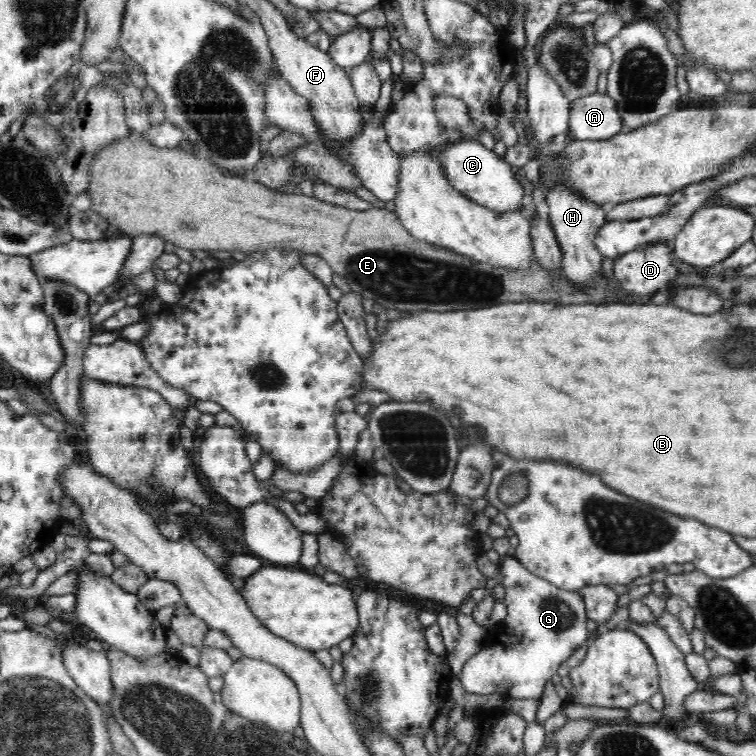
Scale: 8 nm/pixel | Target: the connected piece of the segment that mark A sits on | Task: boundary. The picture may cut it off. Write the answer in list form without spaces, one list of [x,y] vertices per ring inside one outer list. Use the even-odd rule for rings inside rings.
[[[594,93],[570,102],[569,129],[575,140],[597,141],[612,138],[623,130],[616,100],[606,93]]]

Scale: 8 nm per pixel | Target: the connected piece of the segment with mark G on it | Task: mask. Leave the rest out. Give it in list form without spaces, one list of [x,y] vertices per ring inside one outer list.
[[[514,553],[503,556],[497,576],[504,586],[506,596],[502,602],[508,608],[507,617],[502,623],[486,632],[478,653],[472,655],[463,665],[457,677],[457,690],[466,690],[472,694],[502,694],[504,698],[540,699],[546,682],[556,674],[560,664],[568,660],[574,650],[580,648],[588,638],[586,622],[588,617],[585,603],[579,591],[564,590],[548,582],[544,577],[536,576],[515,557]]]

